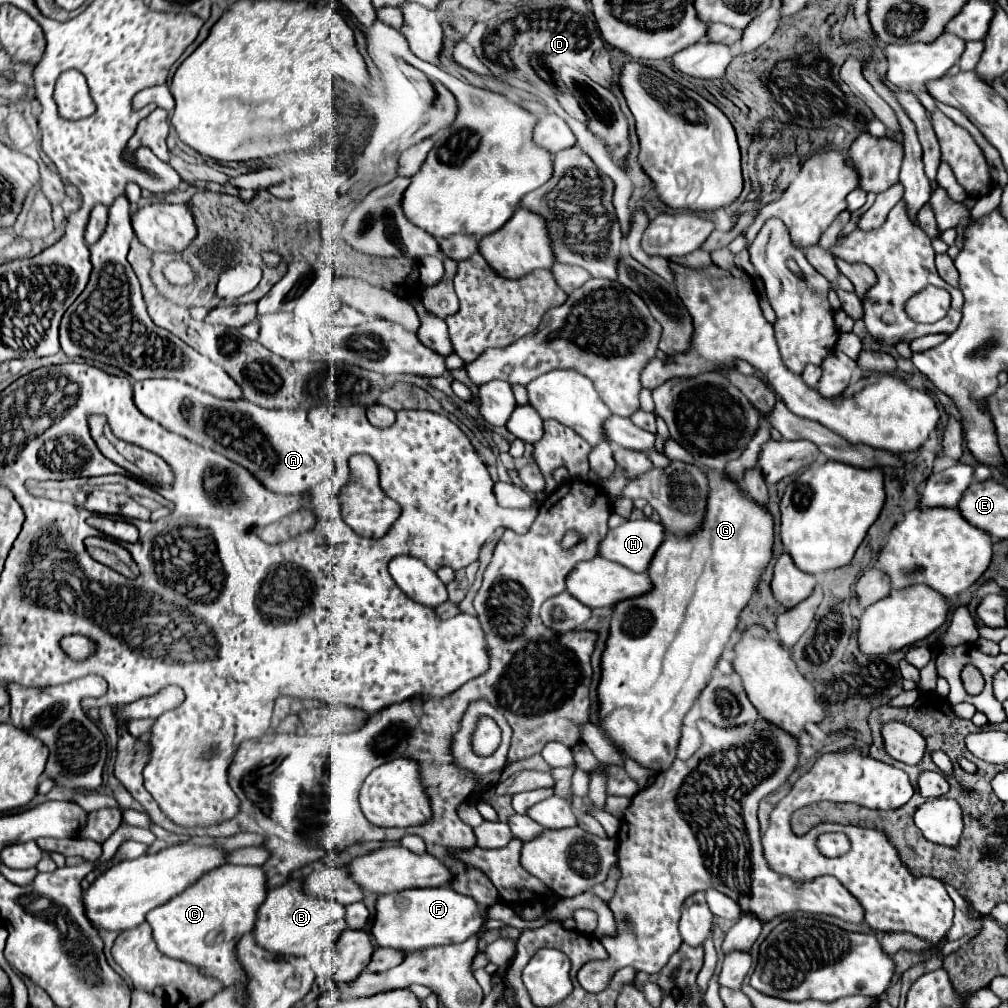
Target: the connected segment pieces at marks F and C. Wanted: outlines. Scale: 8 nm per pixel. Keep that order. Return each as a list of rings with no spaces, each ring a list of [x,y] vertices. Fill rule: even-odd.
[[[412,888],[394,894],[378,896],[376,912],[370,926],[370,938],[376,946],[396,948],[404,956],[440,946],[440,944],[458,944],[472,934],[478,934],[484,922],[480,906],[470,898],[456,894],[452,888]]]
[[[222,864],[210,872],[206,872],[202,878],[198,878],[190,888],[186,888],[182,894],[174,896],[172,900],[168,900],[166,904],[154,908],[148,912],[146,922],[152,928],[154,940],[158,944],[158,948],[162,952],[166,952],[168,956],[186,960],[190,964],[196,964],[200,968],[204,968],[206,974],[220,978],[220,982],[224,986],[232,986],[234,982],[242,982],[246,984],[246,972],[240,966],[240,962],[236,960],[236,952],[234,946],[238,942],[238,938],[244,932],[250,932],[254,928],[254,920],[256,920],[256,908],[262,904],[262,900],[266,898],[266,874],[258,868],[258,866],[234,866],[234,864]]]

